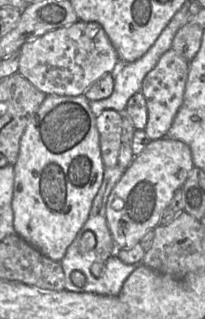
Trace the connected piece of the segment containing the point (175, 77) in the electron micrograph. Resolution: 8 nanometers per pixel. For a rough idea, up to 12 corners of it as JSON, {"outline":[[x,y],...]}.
{"outline":[[173,48],[140,92],[151,140],[167,136],[184,101],[189,64]]}

